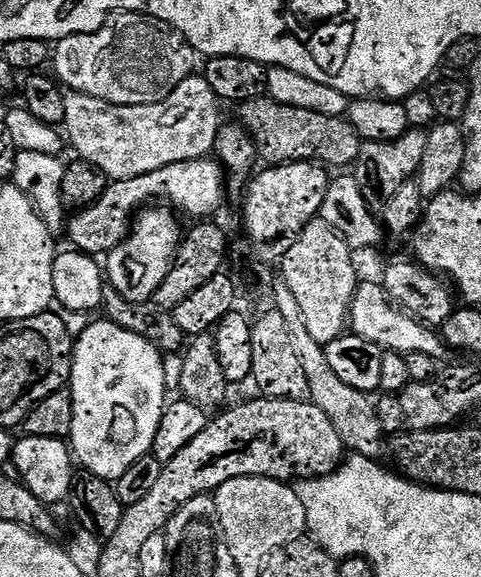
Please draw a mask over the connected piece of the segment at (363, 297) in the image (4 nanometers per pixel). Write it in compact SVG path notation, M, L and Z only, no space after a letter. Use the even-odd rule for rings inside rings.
M361 282L354 293L348 316L353 334L372 341L384 351L389 351L389 349L396 351L394 353L398 355L420 353L436 361L442 361L450 354L449 348L435 330L421 324L413 316L407 316L399 308L390 306L392 306L391 300L384 296L384 289L381 284Z

